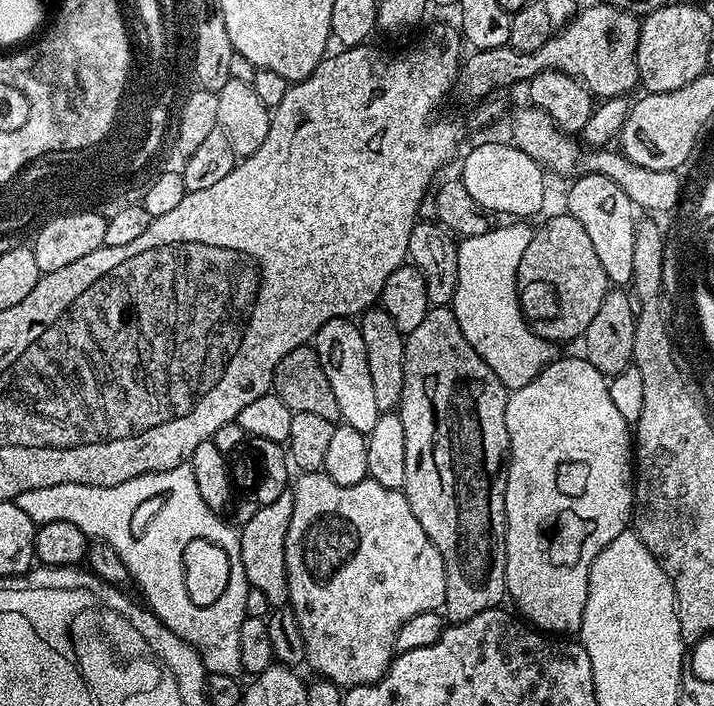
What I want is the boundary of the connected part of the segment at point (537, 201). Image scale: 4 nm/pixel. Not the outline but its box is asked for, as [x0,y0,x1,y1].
[458,142,545,218]

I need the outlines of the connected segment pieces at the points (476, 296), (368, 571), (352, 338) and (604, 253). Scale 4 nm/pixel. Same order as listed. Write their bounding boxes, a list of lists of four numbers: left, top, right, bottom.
[[452,222,553,390],[286,470,448,690],[314,318,381,434],[567,172,638,285]]

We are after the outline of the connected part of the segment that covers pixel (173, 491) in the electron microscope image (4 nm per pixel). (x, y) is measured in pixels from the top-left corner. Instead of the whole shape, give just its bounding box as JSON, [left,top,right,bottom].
[14,462,249,677]

